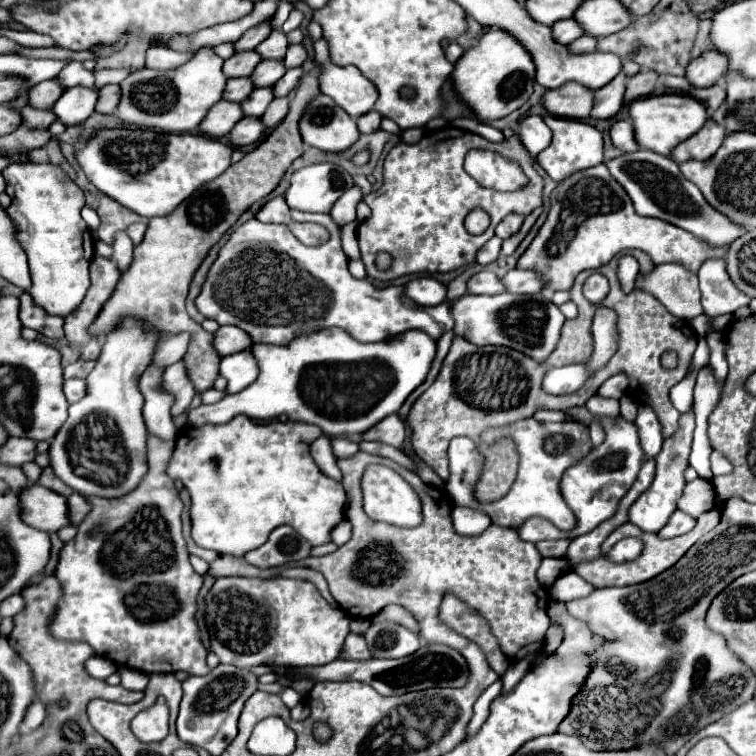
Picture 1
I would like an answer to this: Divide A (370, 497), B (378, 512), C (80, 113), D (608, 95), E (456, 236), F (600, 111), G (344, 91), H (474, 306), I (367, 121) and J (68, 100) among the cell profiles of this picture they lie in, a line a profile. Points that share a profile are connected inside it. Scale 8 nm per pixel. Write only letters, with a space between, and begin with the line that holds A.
A B
C J
D F
E
G
H
I

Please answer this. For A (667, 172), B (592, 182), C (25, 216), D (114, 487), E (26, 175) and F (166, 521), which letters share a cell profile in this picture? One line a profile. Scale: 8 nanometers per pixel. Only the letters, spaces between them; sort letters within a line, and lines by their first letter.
A
B
C E
D
F

